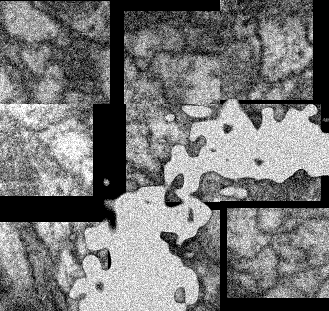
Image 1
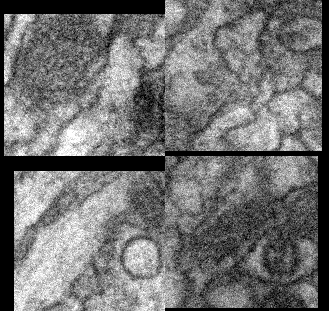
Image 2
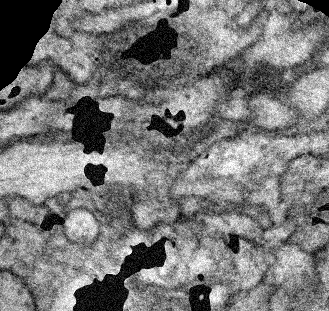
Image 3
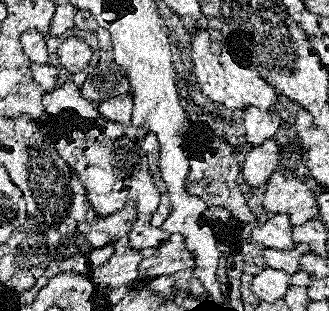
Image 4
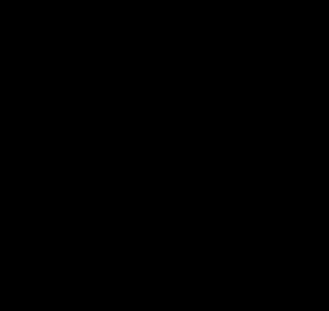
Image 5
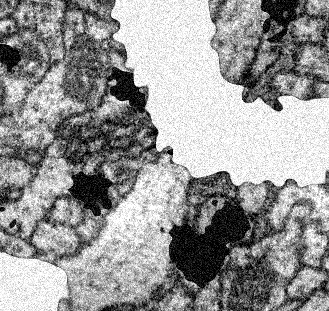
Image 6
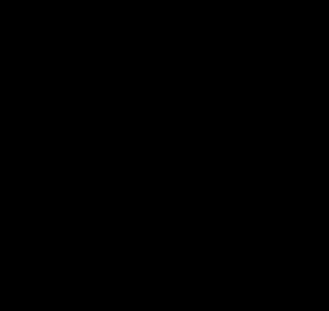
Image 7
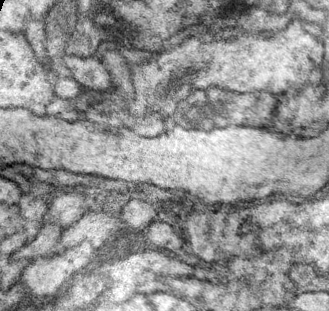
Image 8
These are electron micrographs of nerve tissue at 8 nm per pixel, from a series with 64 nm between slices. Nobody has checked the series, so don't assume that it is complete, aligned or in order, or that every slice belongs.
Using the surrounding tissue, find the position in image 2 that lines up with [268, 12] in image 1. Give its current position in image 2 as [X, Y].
[260, 195]

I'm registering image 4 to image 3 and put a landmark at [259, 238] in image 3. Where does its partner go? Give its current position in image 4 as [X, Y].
[140, 224]

